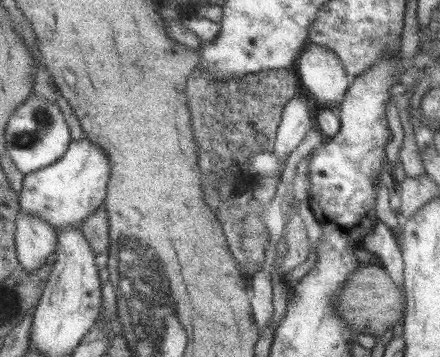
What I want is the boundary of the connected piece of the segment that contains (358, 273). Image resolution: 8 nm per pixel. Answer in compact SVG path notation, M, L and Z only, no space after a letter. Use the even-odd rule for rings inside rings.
M361 264L335 293L331 305L355 334L381 337L385 330L395 326L399 318L404 316L406 300L403 291L399 292L399 288L391 282L388 272L383 267Z

